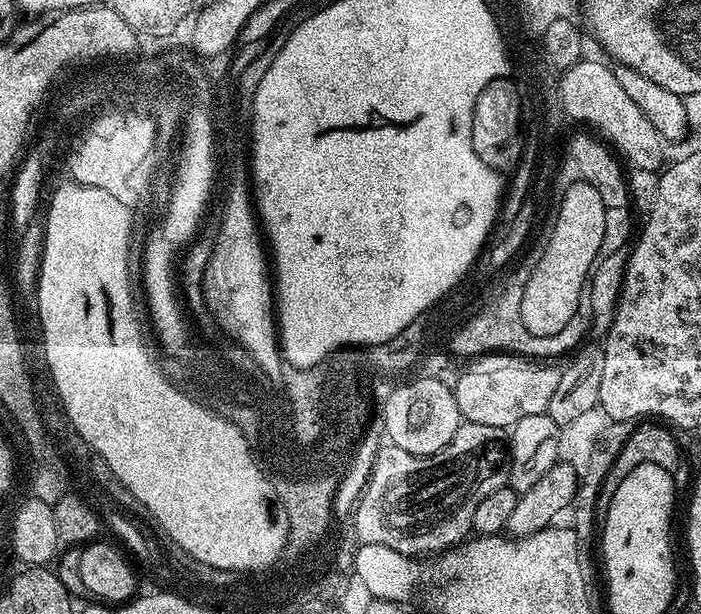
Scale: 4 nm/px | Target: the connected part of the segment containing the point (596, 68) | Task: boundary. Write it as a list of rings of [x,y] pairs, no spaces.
[[[582,58],[577,64],[570,66],[560,79],[559,104],[563,115],[568,120],[589,124],[593,128],[589,129],[603,137],[625,161],[628,159],[632,168],[660,172],[666,164],[666,142],[658,134],[658,130],[654,130],[650,118],[646,118],[646,114],[638,110],[638,102],[633,102],[626,90],[622,90],[615,71],[596,60],[588,59]]]

